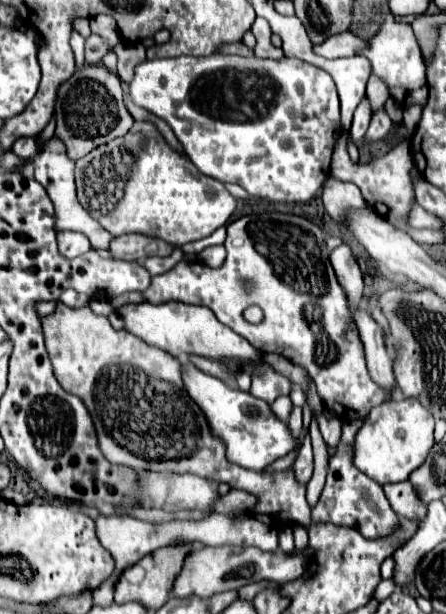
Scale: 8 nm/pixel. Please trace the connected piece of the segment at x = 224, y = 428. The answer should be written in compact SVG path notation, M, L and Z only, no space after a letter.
M191 361L183 363L183 383L191 399L203 409L213 437L219 437L223 441L227 461L251 471L261 471L275 459L295 449L297 441L291 437L287 423L279 421L265 401L255 399L249 393L233 389L221 379L199 371Z

